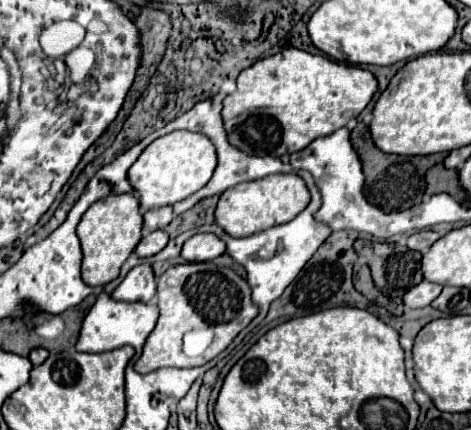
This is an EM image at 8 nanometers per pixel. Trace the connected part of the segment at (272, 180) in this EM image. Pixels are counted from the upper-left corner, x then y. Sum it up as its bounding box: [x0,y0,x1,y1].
[216,173,310,237]

